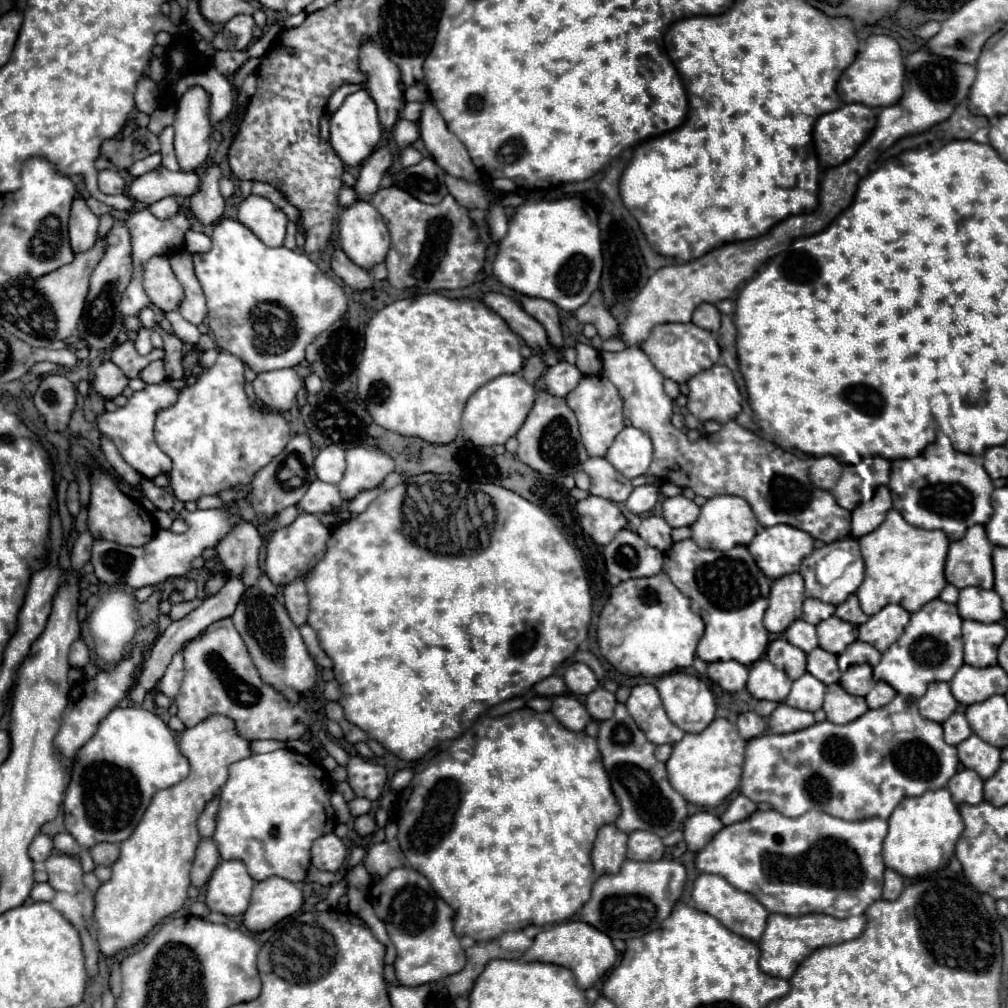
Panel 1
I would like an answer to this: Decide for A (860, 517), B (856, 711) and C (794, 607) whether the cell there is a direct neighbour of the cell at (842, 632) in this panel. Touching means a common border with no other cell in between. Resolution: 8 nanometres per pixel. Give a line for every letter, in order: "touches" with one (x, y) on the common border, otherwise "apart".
A: apart
B: apart
C: apart

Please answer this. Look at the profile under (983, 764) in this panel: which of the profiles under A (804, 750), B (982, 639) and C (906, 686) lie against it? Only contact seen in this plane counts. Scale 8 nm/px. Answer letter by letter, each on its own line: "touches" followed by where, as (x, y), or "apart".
A: touches (957, 756)
B: apart
C: apart

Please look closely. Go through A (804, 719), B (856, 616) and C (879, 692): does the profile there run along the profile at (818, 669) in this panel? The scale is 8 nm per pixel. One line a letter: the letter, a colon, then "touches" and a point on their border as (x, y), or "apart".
A: apart
B: apart
C: apart

